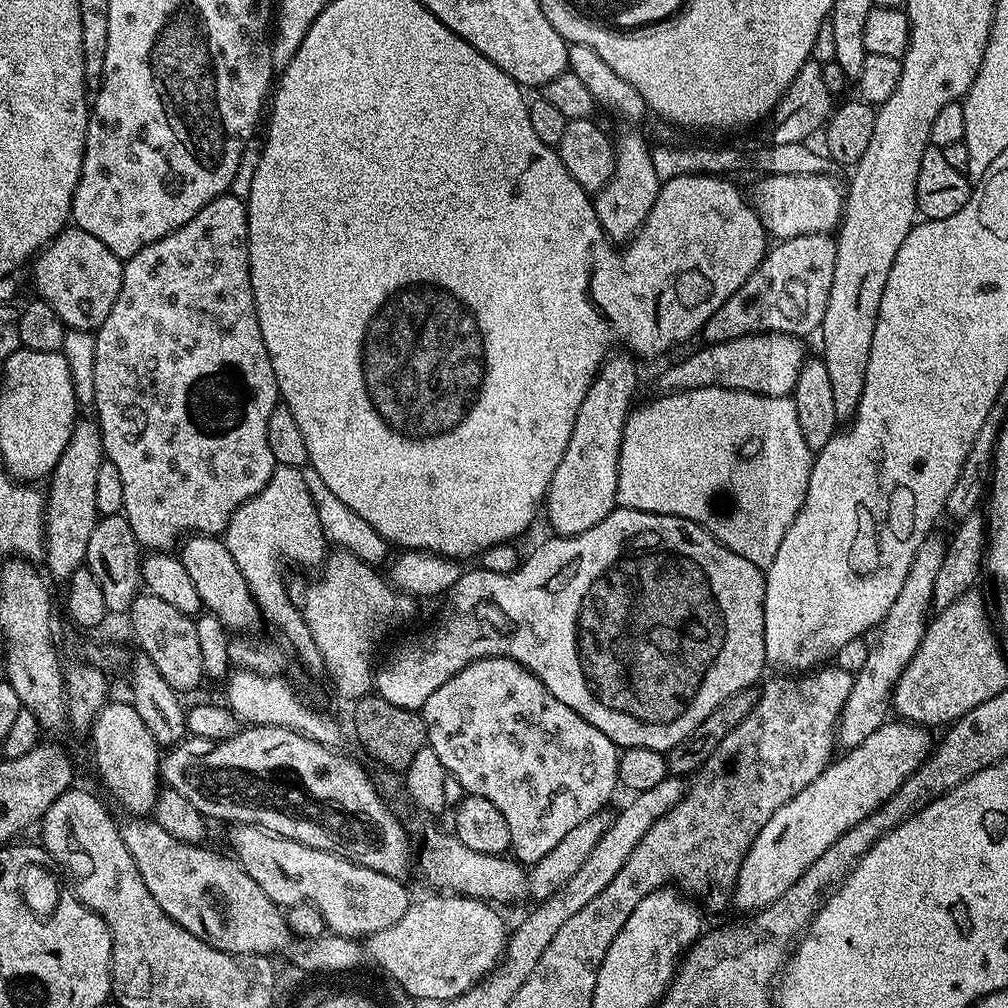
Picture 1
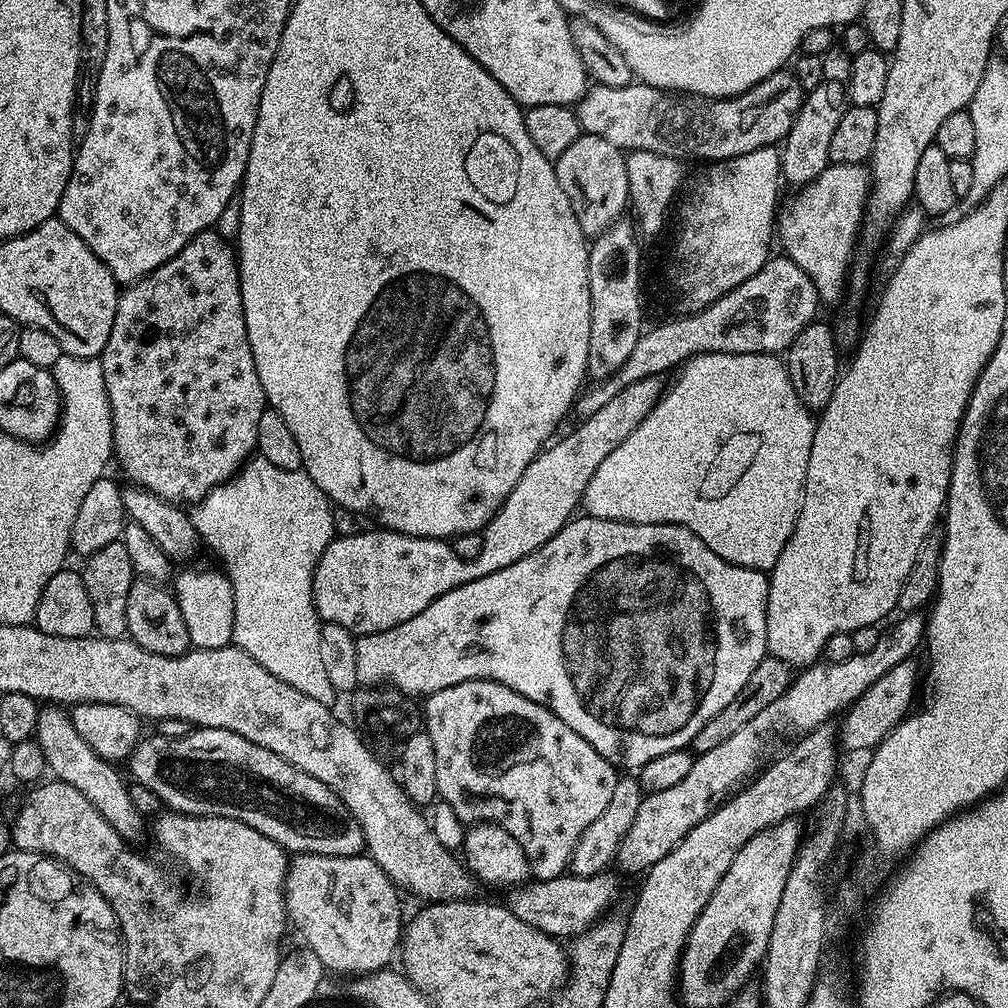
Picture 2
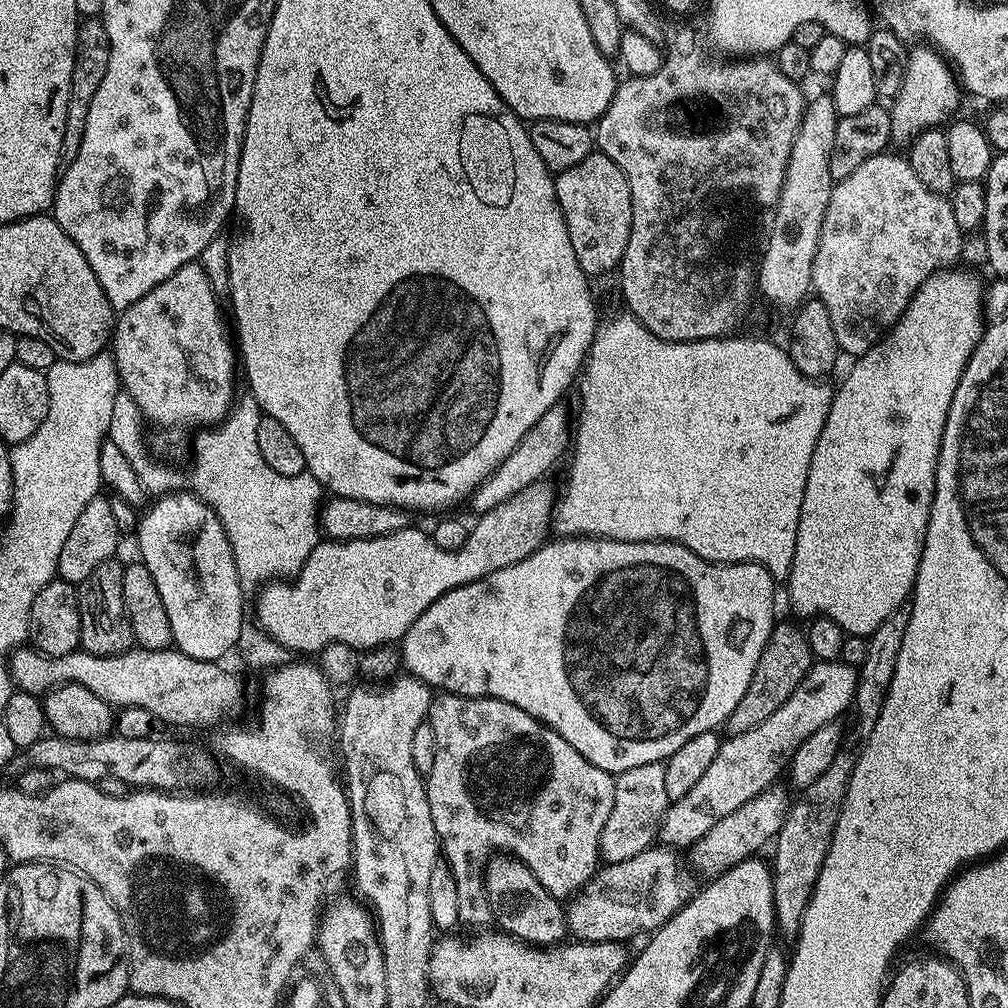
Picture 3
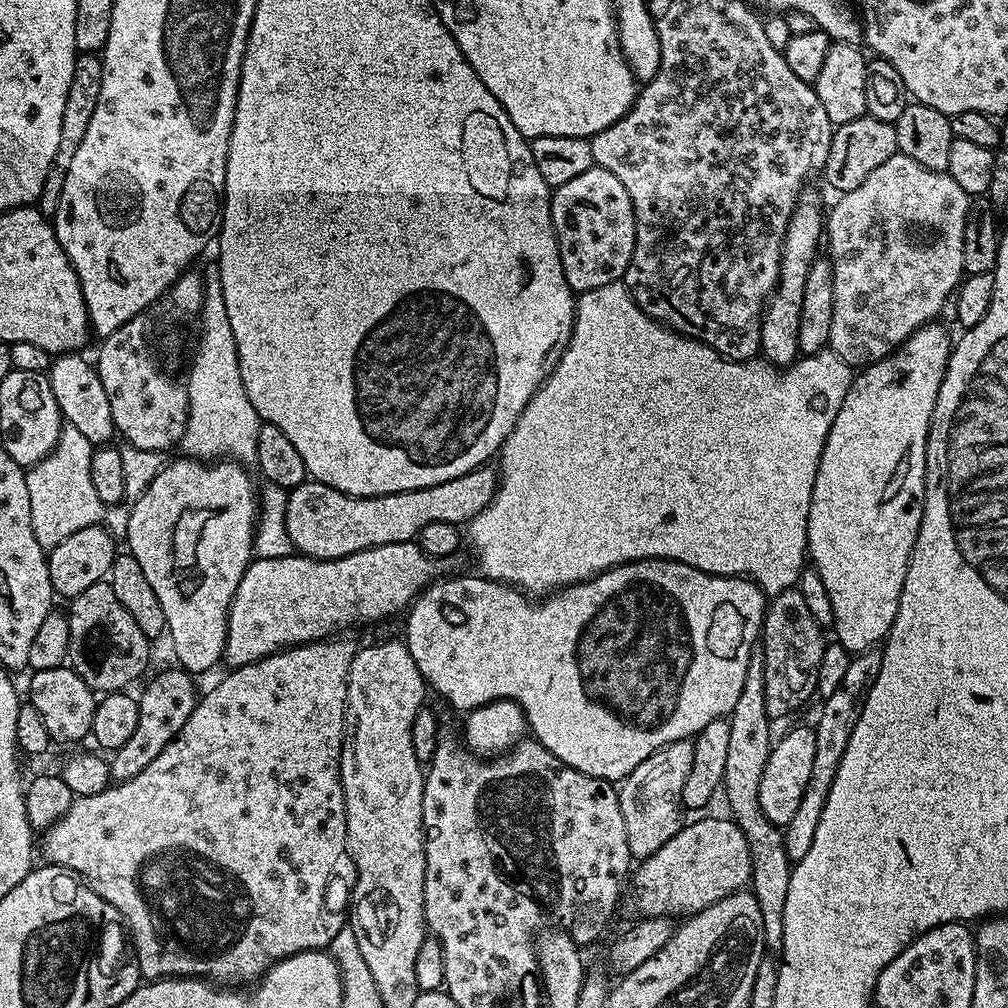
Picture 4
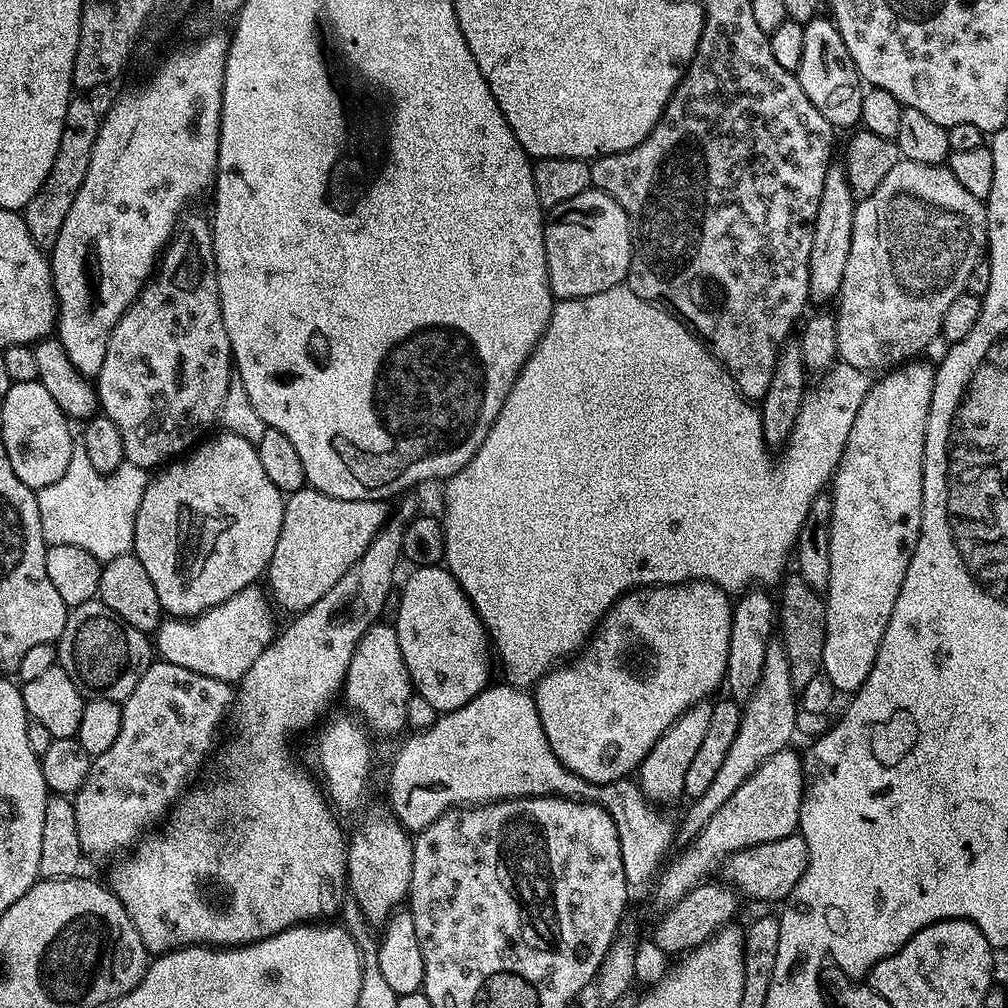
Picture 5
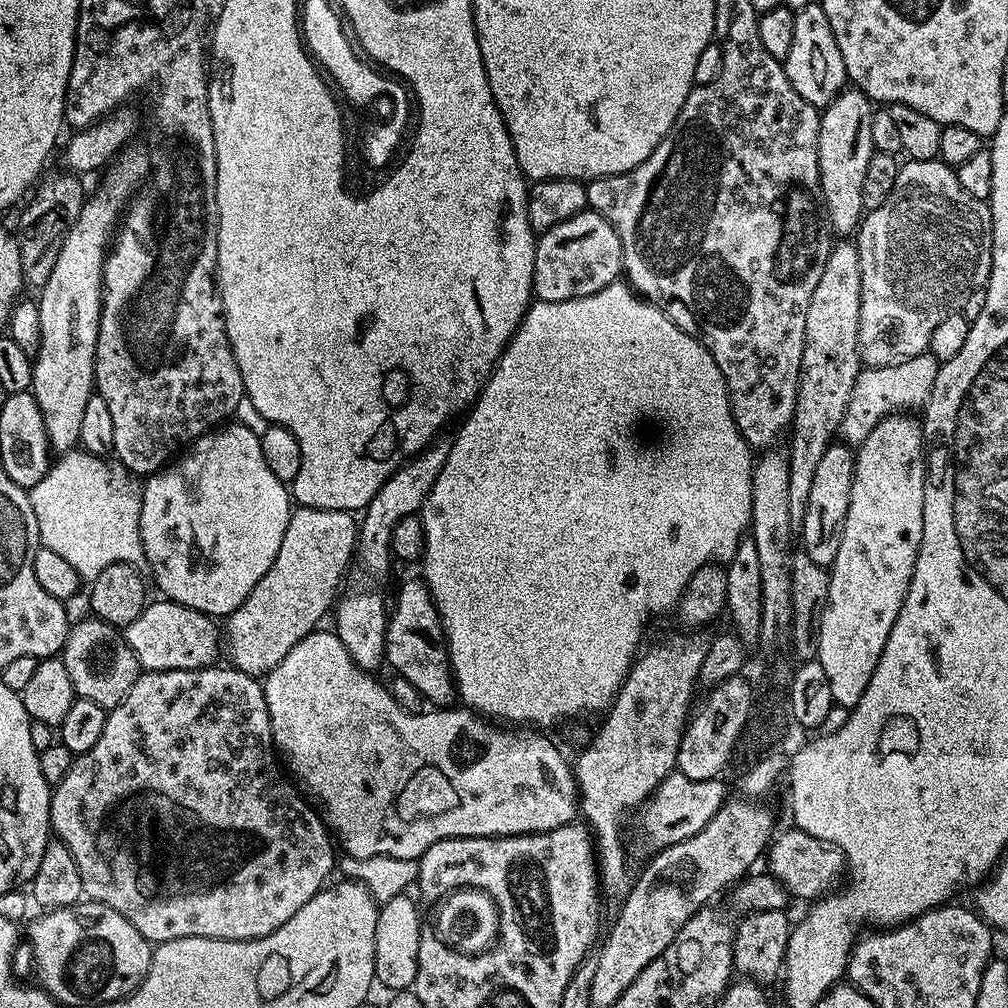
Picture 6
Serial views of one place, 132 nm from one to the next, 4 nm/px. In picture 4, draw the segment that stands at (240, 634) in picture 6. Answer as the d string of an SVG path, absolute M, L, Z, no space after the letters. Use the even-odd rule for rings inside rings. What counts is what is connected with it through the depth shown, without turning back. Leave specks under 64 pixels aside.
M481 466L458 478L450 478L450 482L438 482L438 486L385 496L351 496L342 490L334 490L334 486L309 478L288 492L286 534L290 534L292 547L299 555L312 560L346 558L374 546L415 541L422 526L430 522L467 525L494 498L497 483L497 469Z

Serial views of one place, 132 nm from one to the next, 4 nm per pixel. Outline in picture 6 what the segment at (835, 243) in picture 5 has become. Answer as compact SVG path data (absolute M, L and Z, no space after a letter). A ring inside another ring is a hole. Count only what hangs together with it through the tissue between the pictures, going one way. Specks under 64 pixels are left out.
M848 86L820 112L819 199L822 201L822 212L826 217L827 227L840 238L851 237L859 229L866 211L862 202L862 182L866 179L866 166L870 166L870 158L876 151L870 131L873 111L874 104L868 95L855 86Z

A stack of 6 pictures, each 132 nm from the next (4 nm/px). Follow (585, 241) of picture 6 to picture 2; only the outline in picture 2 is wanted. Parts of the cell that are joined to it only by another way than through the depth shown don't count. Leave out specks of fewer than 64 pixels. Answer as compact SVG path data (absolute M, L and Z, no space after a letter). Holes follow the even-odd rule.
M585 132L554 163L558 183L562 190L566 190L566 198L570 198L570 206L574 206L574 214L585 237L600 236L612 223L625 215L630 204L628 175L625 153L618 146L606 142L606 138Z

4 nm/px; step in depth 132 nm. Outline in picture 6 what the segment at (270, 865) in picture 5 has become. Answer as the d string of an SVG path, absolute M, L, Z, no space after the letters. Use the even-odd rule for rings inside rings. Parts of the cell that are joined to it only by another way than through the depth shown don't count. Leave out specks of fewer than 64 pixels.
M437 439L423 448L415 456L404 461L396 469L390 479L370 498L368 507L363 509L358 520L358 564L368 572L384 572L394 564L390 538L394 534L394 526L402 522L402 518L414 516L424 507L426 498L438 478L442 474L442 466L446 466L446 458L452 449L452 440Z

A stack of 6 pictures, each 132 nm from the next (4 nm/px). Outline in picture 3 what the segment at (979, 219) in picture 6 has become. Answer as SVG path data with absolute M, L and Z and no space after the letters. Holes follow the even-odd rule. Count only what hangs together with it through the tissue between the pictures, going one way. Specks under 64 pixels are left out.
M881 154L874 158L866 158L866 162L862 162L862 166L858 166L858 170L854 170L854 174L850 174L850 178L833 183L830 206L826 210L826 218L822 222L822 234L818 238L818 254L814 254L812 292L815 299L821 300L826 306L826 311L830 314L830 326L834 326L834 334L840 351L845 357L848 355L848 358L858 357L866 350L873 348L884 337L885 332L890 331L900 320L900 316L914 298L916 291L922 286L922 282L926 282L926 278L930 278L936 272L953 267L959 261L956 259L960 256L962 233L958 222L954 222L951 199L947 195L922 186L918 174L914 174L914 170L908 165L907 159L903 155L888 155Z

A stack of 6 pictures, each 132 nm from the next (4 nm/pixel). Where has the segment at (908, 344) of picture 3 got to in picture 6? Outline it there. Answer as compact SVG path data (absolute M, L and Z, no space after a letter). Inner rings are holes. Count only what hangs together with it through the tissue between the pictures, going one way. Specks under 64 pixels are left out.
M908 414L886 417L855 449L856 465L854 482L850 490L850 510L846 510L846 522L842 526L842 546L838 546L838 558L830 569L830 594L828 605L820 619L820 641L816 651L822 670L830 681L833 704L851 709L862 698L862 690L870 686L870 674L882 658L882 646L890 638L890 630L902 610L910 578L914 574L914 562L922 542L922 510L924 509L924 479L928 473L924 451L924 430L919 419L911 420Z

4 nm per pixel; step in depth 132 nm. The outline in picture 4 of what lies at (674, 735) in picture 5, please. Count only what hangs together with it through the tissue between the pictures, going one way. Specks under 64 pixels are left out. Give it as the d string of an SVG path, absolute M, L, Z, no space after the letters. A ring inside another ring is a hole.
M691 739L670 742L650 754L650 758L643 760L619 785L622 822L626 822L626 842L630 846L630 854L637 861L654 854L654 850L662 850L662 846L666 846L666 842L670 842L670 838L674 838L685 823L682 785L686 783L693 762Z

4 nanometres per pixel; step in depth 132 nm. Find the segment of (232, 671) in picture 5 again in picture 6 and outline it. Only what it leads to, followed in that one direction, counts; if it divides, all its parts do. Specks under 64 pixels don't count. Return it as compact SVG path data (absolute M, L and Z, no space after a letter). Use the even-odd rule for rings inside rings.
M159 598L145 603L142 614L134 618L123 629L124 641L138 658L141 669L146 672L165 672L166 670L194 670L211 668L222 656L222 632L217 621L198 610L190 610L178 602Z

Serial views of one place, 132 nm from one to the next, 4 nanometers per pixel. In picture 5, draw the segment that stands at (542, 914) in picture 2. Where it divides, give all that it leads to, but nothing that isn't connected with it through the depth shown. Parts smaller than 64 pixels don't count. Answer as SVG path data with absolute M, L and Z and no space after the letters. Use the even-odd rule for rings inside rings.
M793 834L778 842L766 842L750 846L728 857L722 865L723 879L733 885L737 892L752 900L787 901L788 896L798 886L798 878L808 865L808 847L803 836Z

